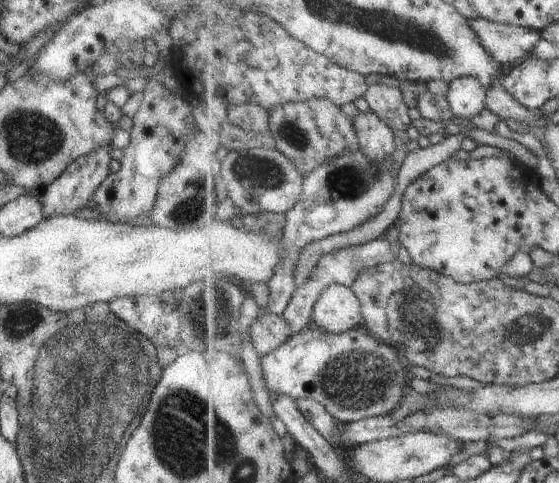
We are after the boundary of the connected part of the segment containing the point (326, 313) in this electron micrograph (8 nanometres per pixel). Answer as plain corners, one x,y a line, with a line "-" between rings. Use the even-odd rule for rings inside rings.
332,284
318,298
313,309
313,325
339,334
363,327
362,304
351,287

